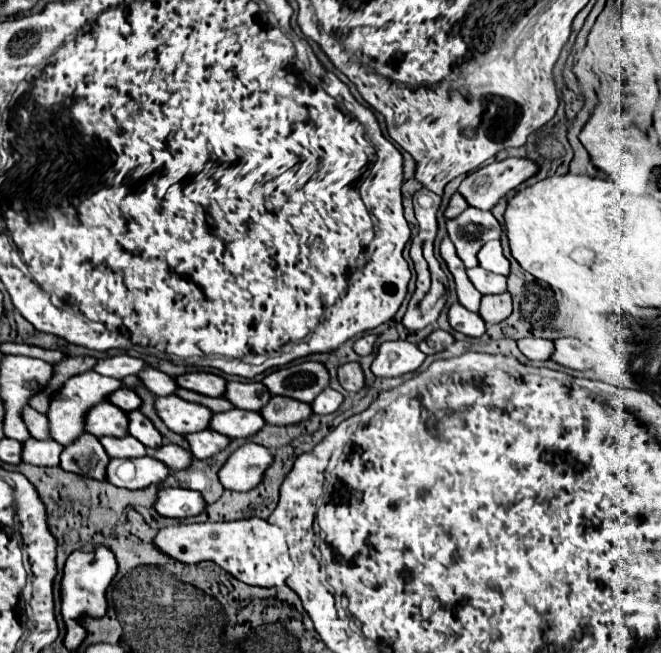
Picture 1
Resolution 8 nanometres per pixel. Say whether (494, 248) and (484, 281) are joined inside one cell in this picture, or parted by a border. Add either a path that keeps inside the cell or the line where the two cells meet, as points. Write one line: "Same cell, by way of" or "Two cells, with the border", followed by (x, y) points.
Two cells, with the border (478, 264), (482, 268), (484, 268), (484, 270), (495, 272), (496, 274), (501, 274), (502, 276), (507, 277)

